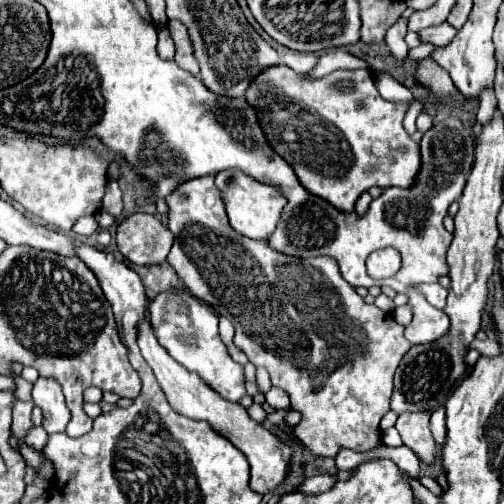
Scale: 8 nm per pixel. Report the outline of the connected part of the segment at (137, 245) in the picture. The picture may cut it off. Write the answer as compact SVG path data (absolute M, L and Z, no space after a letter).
M133 213L119 223L117 245L131 263L155 265L167 259L173 245L173 233L155 215Z

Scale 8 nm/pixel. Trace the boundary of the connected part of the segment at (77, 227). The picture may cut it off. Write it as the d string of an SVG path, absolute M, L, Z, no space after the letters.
M94 215L79 218L73 226L73 231L84 236L90 236L98 231L98 223Z

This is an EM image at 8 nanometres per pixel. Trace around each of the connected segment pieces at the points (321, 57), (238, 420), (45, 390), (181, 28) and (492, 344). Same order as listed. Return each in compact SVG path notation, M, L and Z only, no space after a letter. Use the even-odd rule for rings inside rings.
M329 49L317 55L317 65L307 73L311 79L319 79L325 77L337 69L359 69L359 67L367 67L367 63L351 53L347 53L345 49Z
M145 307L143 319L139 321L137 329L139 329L139 339L137 339L139 349L141 349L143 357L145 357L145 361L151 365L163 393L167 395L169 405L173 405L175 411L179 411L181 415L185 415L189 419L207 421L219 435L229 439L247 457L247 461L251 465L251 489L255 489L261 495L265 495L269 491L275 491L283 483L283 479L287 475L287 463L289 463L289 457L291 457L291 449L277 435L273 435L269 429L265 429L261 423L253 421L247 415L245 407L241 407L239 403L231 403L231 401L223 399L197 373L191 373L191 371L183 369L183 365L179 365L167 353L167 349L159 345L157 337L153 335L147 307Z
M39 377L33 387L33 401L43 409L43 427L51 433L65 431L69 423L69 409L61 393L61 385L55 379Z
M169 21L167 29L171 31L171 37L175 44L174 61L185 71L191 71L195 77L199 75L199 63L193 55L193 43L189 37L187 27L181 21Z
M473 339L469 343L469 349L477 349L481 355L499 355L499 345L495 339L491 341L481 341L481 339Z

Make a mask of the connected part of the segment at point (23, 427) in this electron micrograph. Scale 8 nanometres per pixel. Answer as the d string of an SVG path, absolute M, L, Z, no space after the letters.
M15 401L15 405L13 405L13 427L11 427L15 437L25 437L27 431L33 427L31 409L33 409L33 403Z

